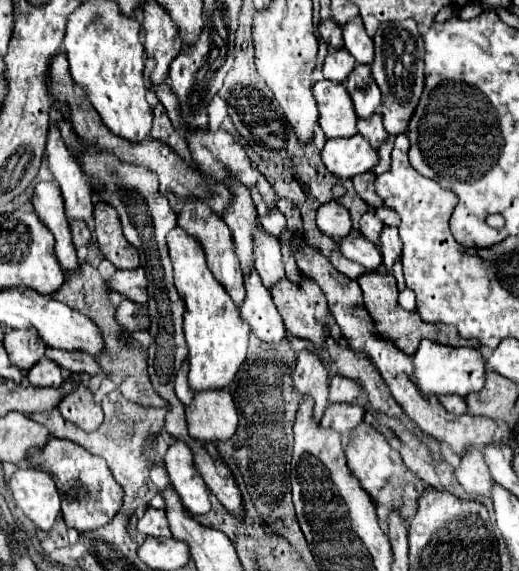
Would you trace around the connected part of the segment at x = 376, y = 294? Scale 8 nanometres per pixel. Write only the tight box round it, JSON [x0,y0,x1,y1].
[358,272,480,356]

